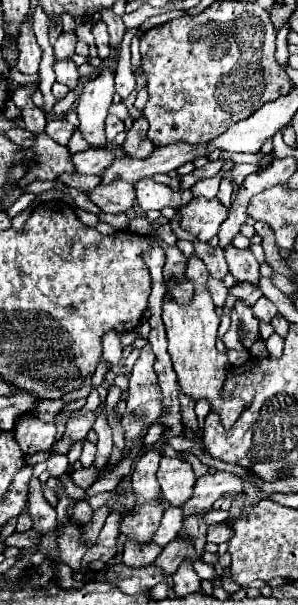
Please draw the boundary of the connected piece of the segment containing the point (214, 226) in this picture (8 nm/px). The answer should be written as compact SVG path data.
M203 196L193 198L193 202L185 206L179 206L177 212L181 216L179 226L193 232L201 242L209 242L213 236L217 236L221 222L227 218L227 210L217 198L207 200Z

